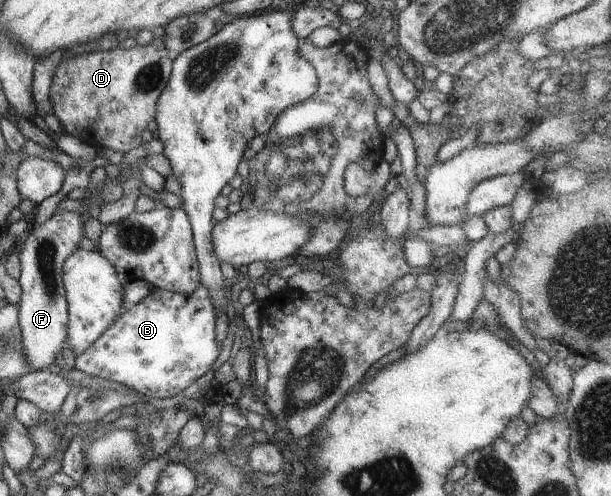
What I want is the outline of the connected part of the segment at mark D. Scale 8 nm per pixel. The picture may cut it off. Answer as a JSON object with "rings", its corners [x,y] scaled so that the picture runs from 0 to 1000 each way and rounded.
{"rings":[[[223,91],[218,99],[187,99],[182,103],[169,103],[165,99],[151,97],[144,107],[137,105],[116,105],[116,117],[113,121],[103,119],[98,131],[93,131],[93,141],[90,143],[90,153],[87,163],[83,163],[82,177],[82,204],[87,216],[87,232],[97,240],[100,250],[108,262],[110,272],[133,280],[133,284],[152,292],[155,298],[175,296],[182,304],[195,306],[203,310],[218,300],[224,300],[234,290],[231,272],[234,264],[242,256],[244,246],[250,244],[257,232],[257,204],[270,179],[273,163],[277,163],[283,139],[285,113],[272,97],[259,99],[250,91]]]}

